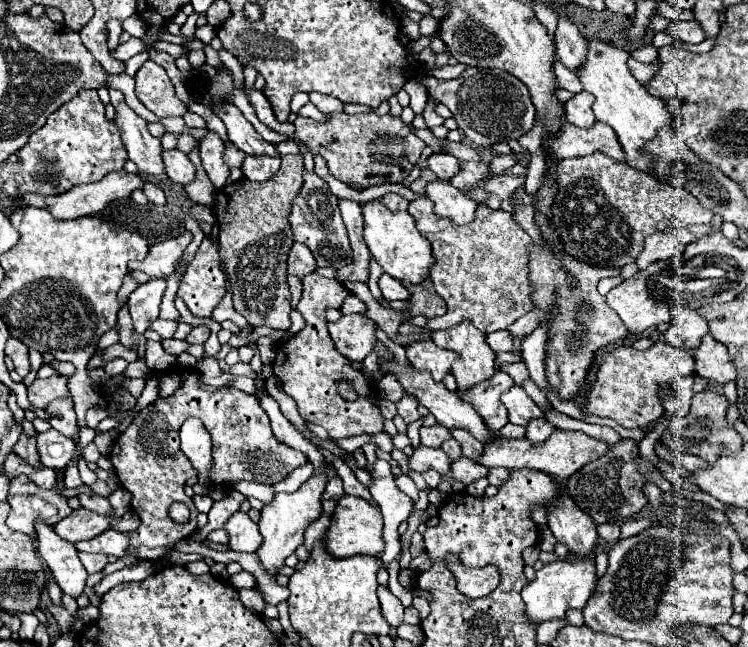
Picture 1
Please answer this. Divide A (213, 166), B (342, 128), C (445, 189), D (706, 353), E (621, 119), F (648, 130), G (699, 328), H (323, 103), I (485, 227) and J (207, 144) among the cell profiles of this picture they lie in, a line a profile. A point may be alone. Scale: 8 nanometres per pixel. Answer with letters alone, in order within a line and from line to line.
A J
B
C
D
E F
G
H
I

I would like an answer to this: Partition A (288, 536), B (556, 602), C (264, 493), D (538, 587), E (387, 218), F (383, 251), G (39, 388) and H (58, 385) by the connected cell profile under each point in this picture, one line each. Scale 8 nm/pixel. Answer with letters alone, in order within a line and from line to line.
A
B D
C
E F
G H

